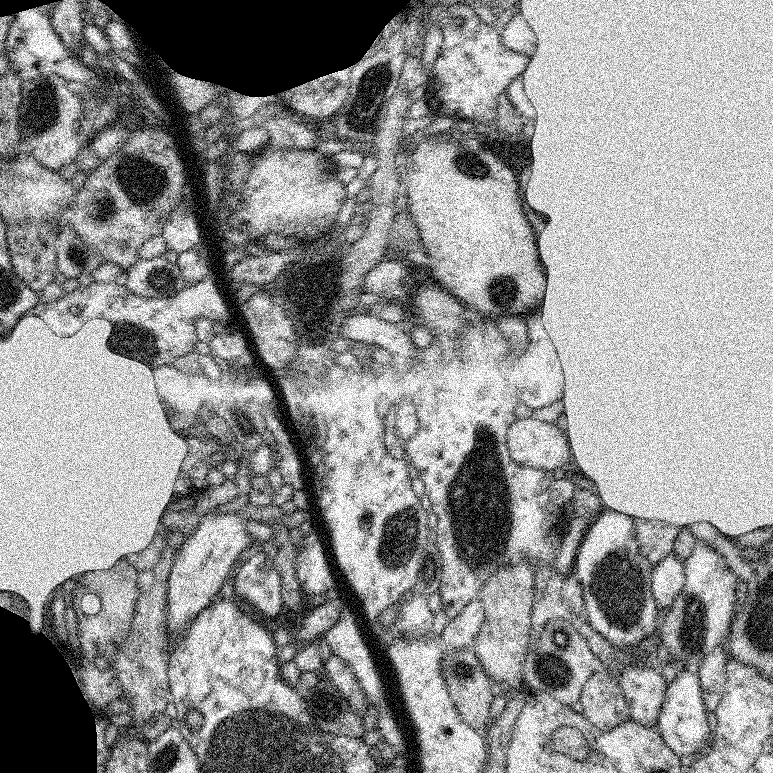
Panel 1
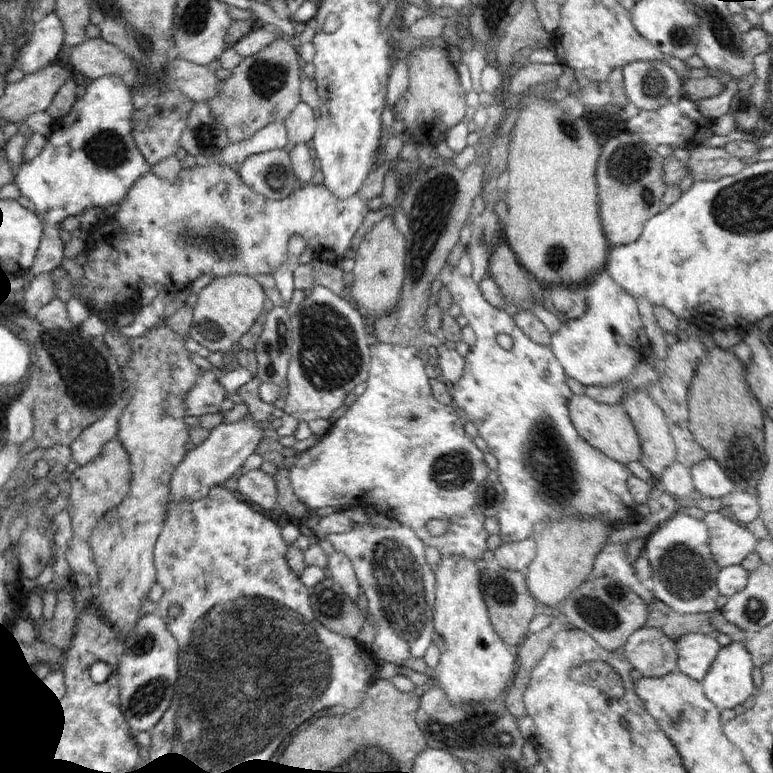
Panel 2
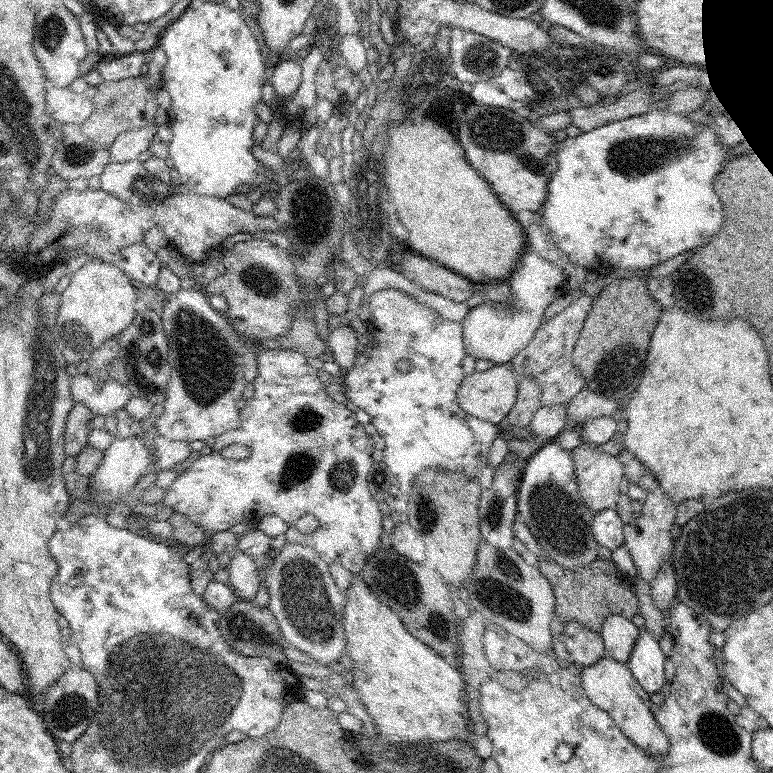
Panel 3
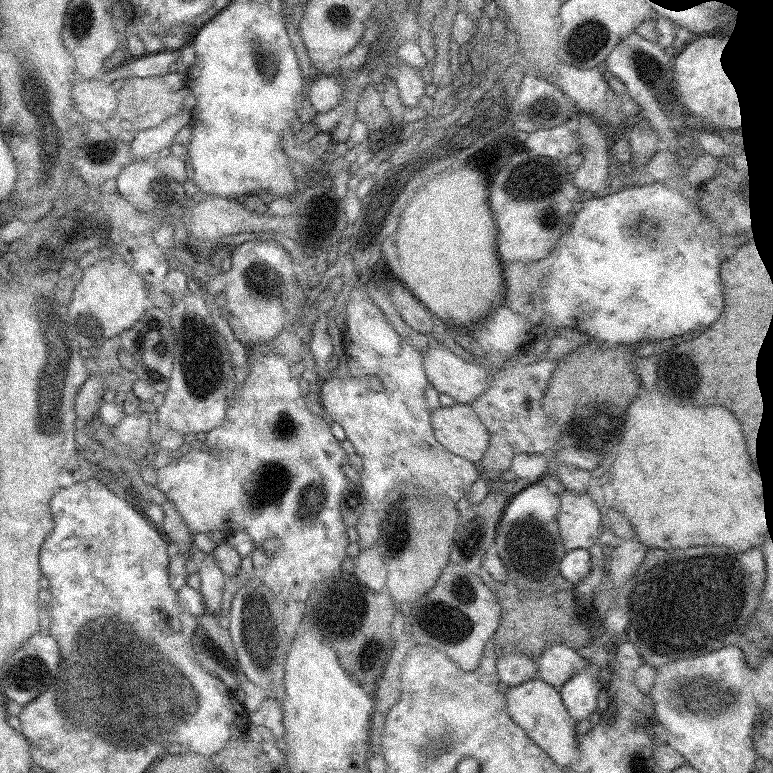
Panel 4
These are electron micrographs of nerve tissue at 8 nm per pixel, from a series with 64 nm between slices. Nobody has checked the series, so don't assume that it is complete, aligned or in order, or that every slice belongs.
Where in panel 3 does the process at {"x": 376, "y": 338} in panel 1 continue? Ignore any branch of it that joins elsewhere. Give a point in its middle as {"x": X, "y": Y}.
{"x": 415, "y": 411}

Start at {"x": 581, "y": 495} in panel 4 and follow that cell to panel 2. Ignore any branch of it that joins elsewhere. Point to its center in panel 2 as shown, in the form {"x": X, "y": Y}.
{"x": 732, "y": 545}

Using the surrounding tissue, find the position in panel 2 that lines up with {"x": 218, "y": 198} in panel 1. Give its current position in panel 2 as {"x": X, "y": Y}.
{"x": 381, "y": 80}

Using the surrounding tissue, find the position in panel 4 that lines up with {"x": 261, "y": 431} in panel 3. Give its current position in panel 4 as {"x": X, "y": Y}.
{"x": 245, "y": 434}

